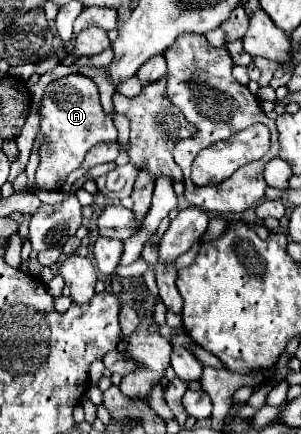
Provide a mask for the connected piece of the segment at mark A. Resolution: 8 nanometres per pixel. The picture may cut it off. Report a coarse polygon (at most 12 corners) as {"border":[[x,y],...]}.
{"border":[[67,74],[45,88],[35,180],[51,186],[93,146],[117,140],[97,84]]}

